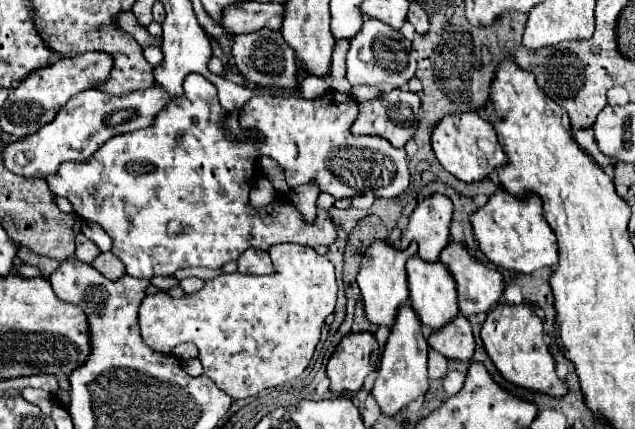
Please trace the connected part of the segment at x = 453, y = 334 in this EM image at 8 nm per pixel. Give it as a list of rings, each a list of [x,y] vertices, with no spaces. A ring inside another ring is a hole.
[[[458,315],[442,329],[432,331],[428,337],[428,345],[448,359],[460,359],[460,361],[472,359],[474,337],[470,321],[464,315]]]

